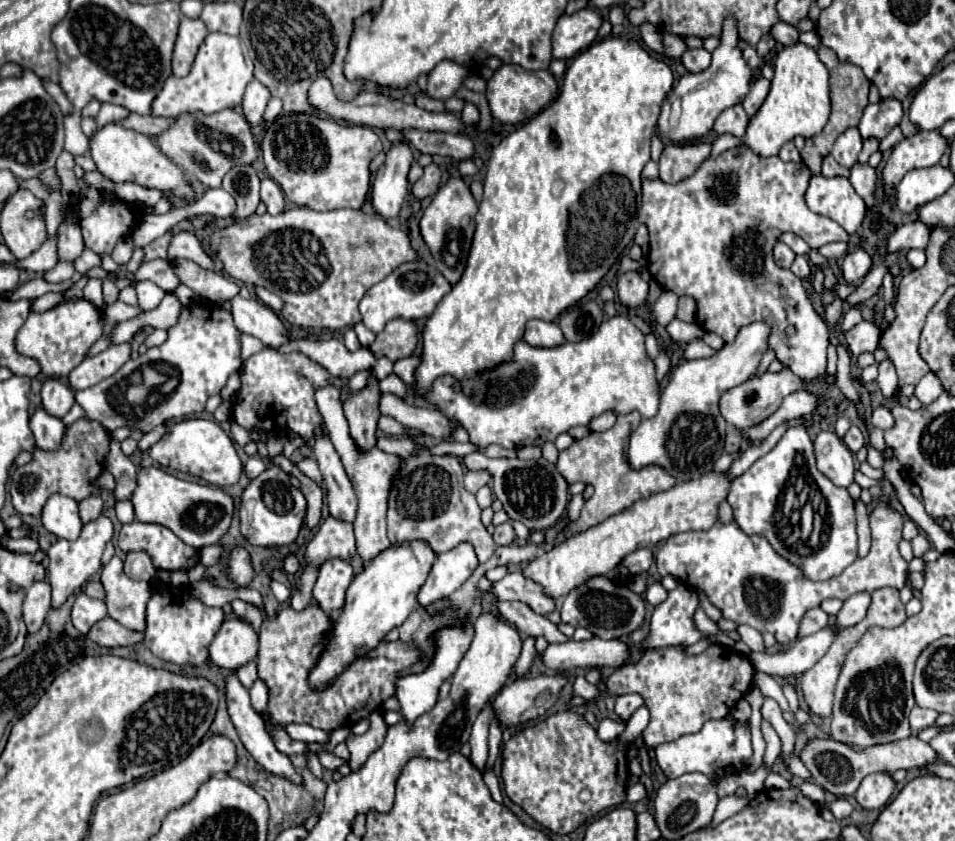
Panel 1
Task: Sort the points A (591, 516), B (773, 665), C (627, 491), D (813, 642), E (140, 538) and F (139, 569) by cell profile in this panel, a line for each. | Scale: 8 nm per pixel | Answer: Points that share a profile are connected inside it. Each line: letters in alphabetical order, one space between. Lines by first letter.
A C
B D
E
F

